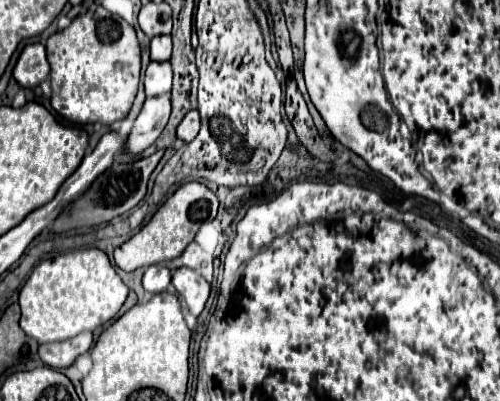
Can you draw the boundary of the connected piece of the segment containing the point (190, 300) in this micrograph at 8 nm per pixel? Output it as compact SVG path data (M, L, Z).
M179 267L173 273L171 283L173 283L177 295L181 297L181 301L185 301L185 305L189 307L189 311L195 317L199 317L199 313L203 311L205 301L209 297L211 285L201 275L197 275L193 269L187 269L187 267Z

